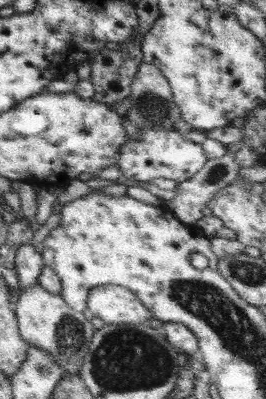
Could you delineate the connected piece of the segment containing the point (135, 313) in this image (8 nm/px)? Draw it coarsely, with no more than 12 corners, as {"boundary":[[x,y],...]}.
{"boundary":[[122,285],[92,290],[92,313],[111,323],[140,323],[156,313]]}

